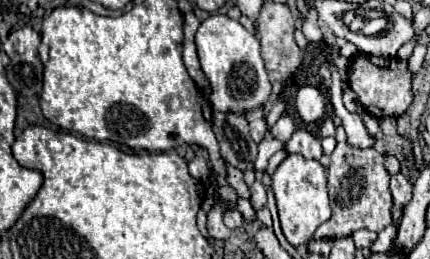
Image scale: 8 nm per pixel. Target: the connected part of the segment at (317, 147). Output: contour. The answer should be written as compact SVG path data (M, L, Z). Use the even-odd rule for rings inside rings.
M295 130L291 140L285 144L287 152L297 152L303 154L305 158L315 158L319 160L323 150L321 150L321 140L317 136L313 136L307 130Z

